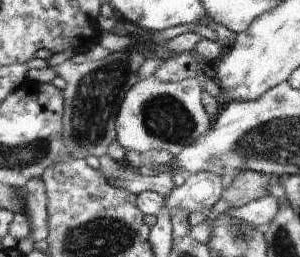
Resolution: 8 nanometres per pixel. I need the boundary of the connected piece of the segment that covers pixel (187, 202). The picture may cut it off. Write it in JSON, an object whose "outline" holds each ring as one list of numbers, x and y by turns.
{"outline":[[197,172,186,175,183,185,175,187,165,198,165,205,174,212,176,209,192,212,207,213,221,196,222,176,215,176,213,172]]}

